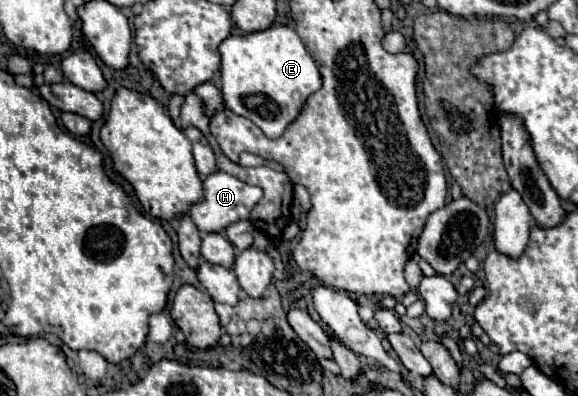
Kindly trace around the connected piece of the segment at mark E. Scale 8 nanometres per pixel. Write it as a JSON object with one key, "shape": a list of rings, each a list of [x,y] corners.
{"shape":[[[273,25],[249,35],[231,35],[219,45],[219,53],[225,105],[259,125],[267,137],[279,137],[299,115],[303,101],[321,87],[315,61],[289,25]]]}

